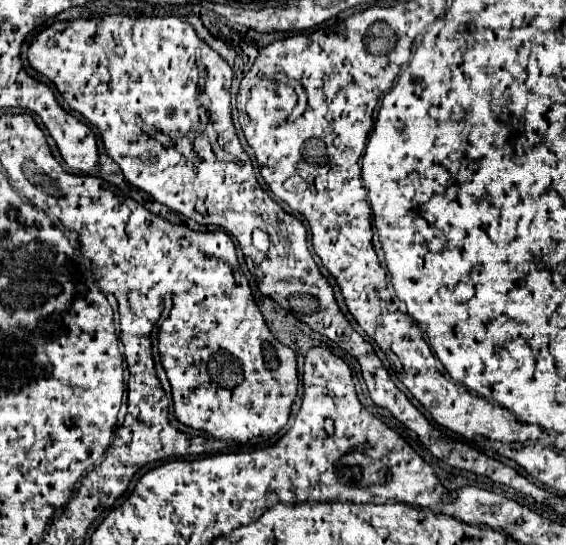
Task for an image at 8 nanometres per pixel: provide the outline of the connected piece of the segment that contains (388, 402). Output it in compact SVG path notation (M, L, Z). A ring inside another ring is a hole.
M98 16L54 22L32 40L28 60L34 70L54 82L72 110L80 112L98 128L106 154L120 166L128 182L186 218L206 226L220 226L228 236L238 240L248 270L256 276L258 290L284 310L292 312L314 332L330 338L352 354L360 362L374 404L390 410L402 424L414 430L420 442L436 458L448 466L512 486L522 494L534 496L536 502L546 502L550 498L548 490L532 484L504 462L498 462L464 442L446 440L442 432L412 406L406 394L396 388L372 344L366 342L340 312L332 286L320 274L308 250L304 224L256 184L252 162L232 124L232 68L196 36L188 22L176 16ZM154 130L160 130L170 138L188 136L200 162L192 162L180 154L174 144L160 142L160 138L154 136ZM254 228L260 228L270 236L268 252L258 252L252 246Z

